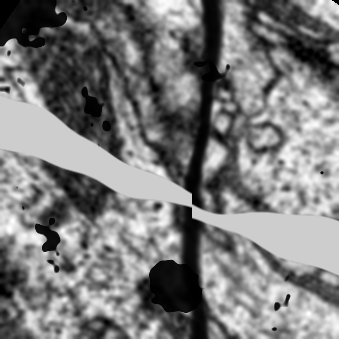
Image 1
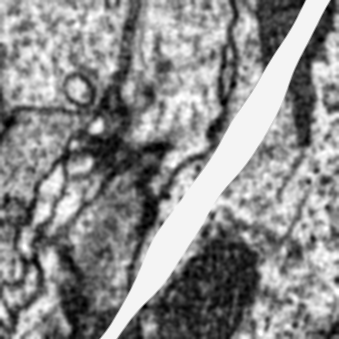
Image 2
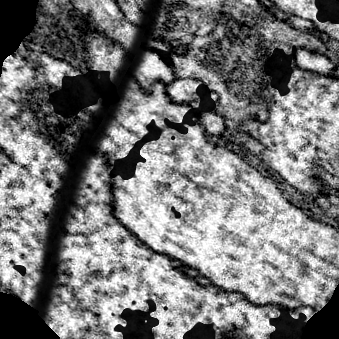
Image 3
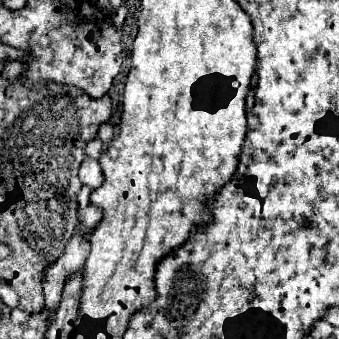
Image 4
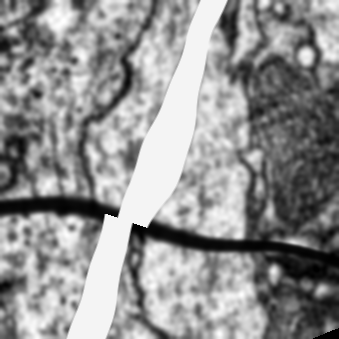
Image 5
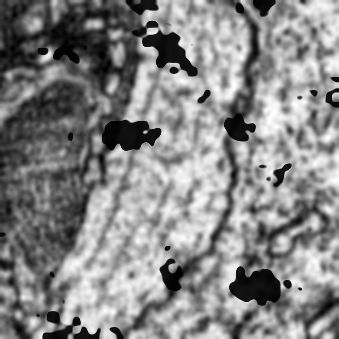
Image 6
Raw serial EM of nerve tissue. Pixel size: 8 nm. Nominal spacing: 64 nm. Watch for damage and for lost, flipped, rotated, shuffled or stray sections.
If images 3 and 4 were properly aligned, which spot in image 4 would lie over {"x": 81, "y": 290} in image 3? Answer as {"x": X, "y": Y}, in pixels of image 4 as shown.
{"x": 316, "y": 167}

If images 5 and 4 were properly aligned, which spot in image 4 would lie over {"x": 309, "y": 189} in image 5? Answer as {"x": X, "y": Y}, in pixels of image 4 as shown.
{"x": 46, "y": 117}

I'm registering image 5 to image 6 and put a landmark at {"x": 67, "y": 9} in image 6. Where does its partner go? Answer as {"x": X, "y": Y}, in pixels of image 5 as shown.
{"x": 328, "y": 272}

